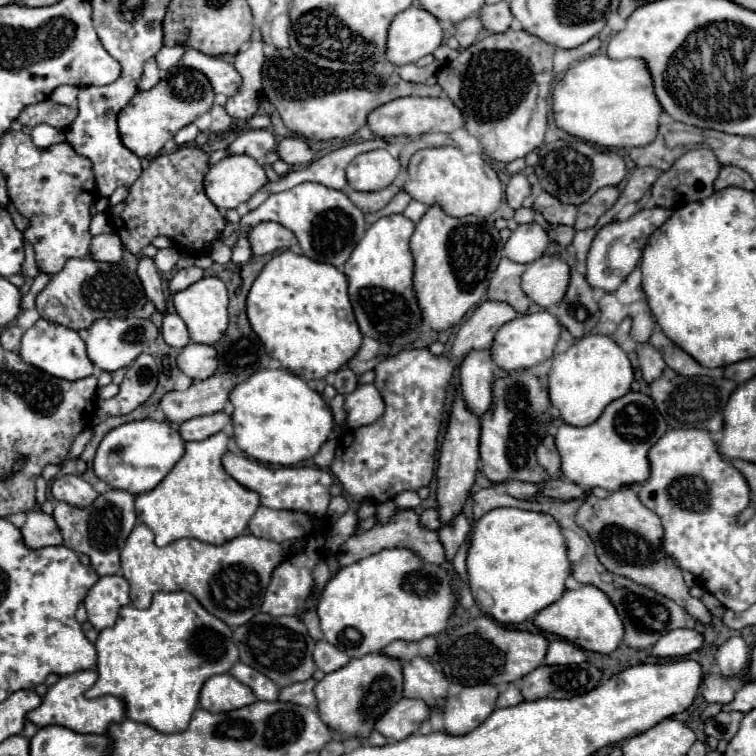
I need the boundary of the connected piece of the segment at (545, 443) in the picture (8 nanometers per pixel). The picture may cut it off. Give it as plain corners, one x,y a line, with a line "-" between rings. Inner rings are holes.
546,434
540,444
536,446
536,458
538,458
538,464
548,470
550,476
554,476
558,470
560,470
560,456
556,452
556,446
554,446
554,438
550,434

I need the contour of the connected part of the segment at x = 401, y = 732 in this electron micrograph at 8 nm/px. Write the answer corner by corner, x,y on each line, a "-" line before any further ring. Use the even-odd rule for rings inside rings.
398,700
376,724
376,730
388,740
404,740
410,734
418,732
420,724
428,720
432,708
422,700

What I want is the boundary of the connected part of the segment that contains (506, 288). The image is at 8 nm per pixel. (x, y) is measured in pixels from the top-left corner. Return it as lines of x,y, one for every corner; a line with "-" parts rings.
502,258
496,272
492,274
490,286
488,286
488,300
506,302
510,304
518,314
526,314
530,310
530,300
520,288
520,276
524,272
522,264
516,264
508,258

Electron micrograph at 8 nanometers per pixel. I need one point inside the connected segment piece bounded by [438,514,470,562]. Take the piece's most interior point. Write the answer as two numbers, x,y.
454,535

